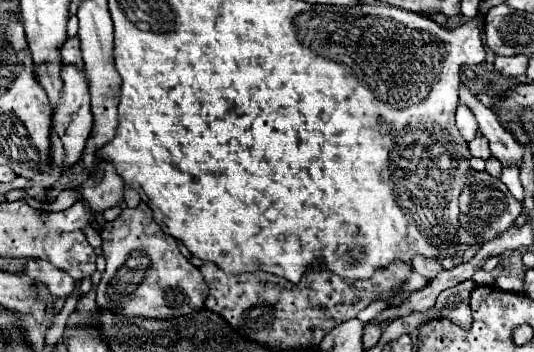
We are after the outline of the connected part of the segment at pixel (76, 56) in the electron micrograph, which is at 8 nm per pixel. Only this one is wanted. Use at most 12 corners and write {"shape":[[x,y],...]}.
{"shape":[[78,36],[64,42],[60,50],[62,66],[76,62],[82,66]]}

